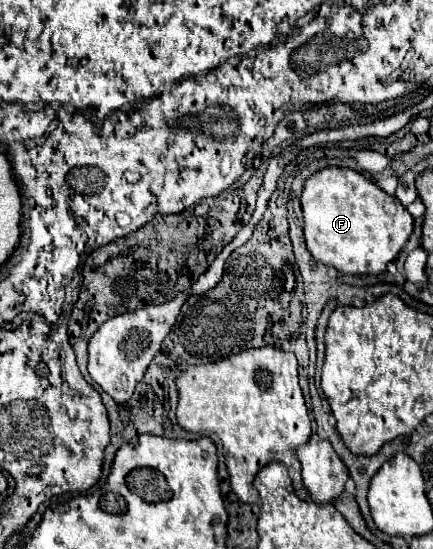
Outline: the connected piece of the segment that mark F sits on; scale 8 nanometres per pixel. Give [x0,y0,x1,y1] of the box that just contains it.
[300,168,412,274]

